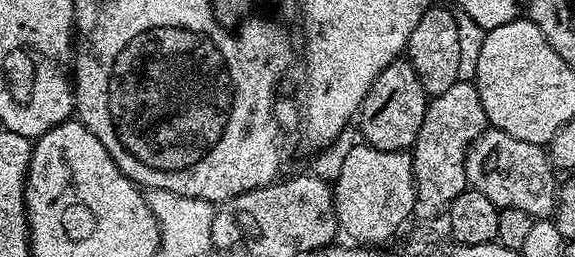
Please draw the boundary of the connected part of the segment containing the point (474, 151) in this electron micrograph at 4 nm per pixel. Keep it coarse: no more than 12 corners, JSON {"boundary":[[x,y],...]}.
{"boundary":[[492,126],[465,154],[468,187],[499,210],[552,217],[542,145]]}

